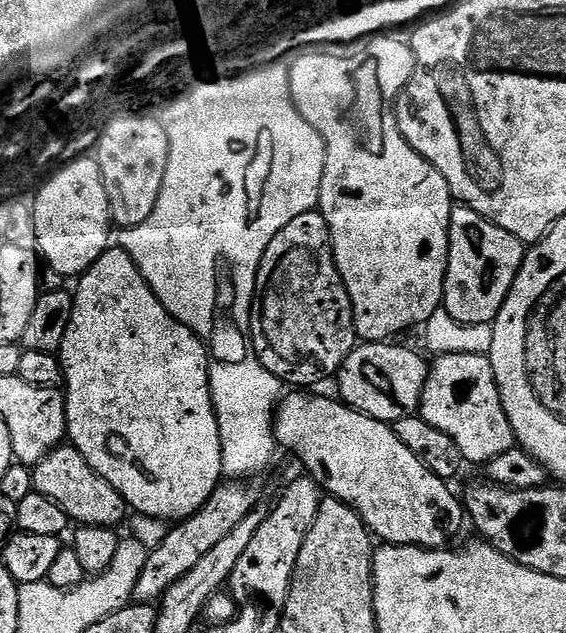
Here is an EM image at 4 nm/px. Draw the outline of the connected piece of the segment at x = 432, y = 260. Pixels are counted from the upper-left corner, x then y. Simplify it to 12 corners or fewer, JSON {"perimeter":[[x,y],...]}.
{"perimeter":[[409,41],[302,52],[317,209],[362,342],[440,309],[448,180],[374,107]]}

